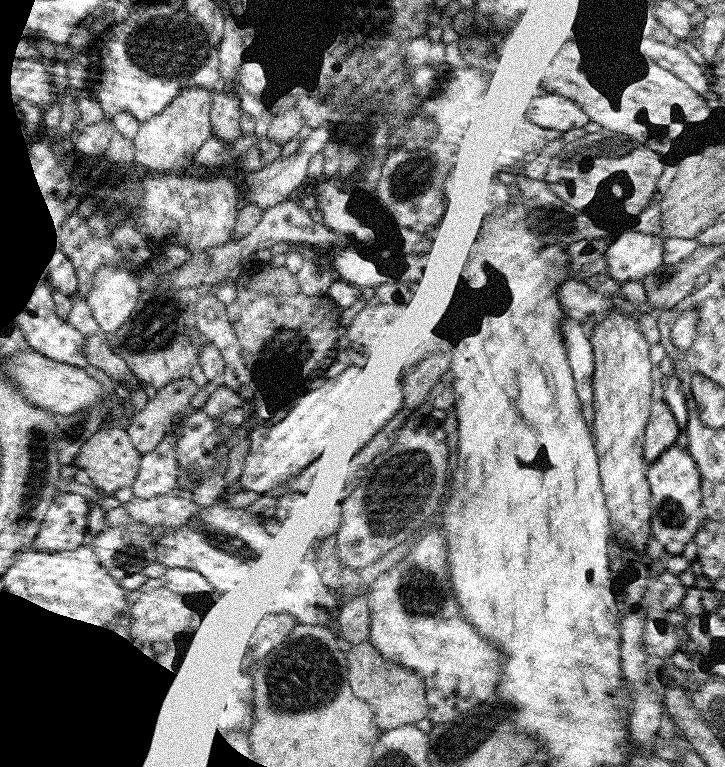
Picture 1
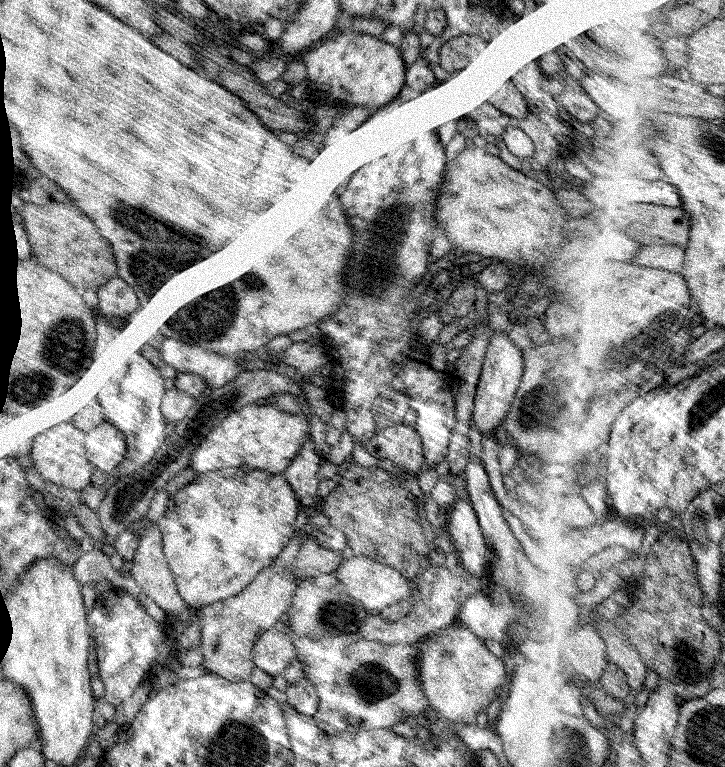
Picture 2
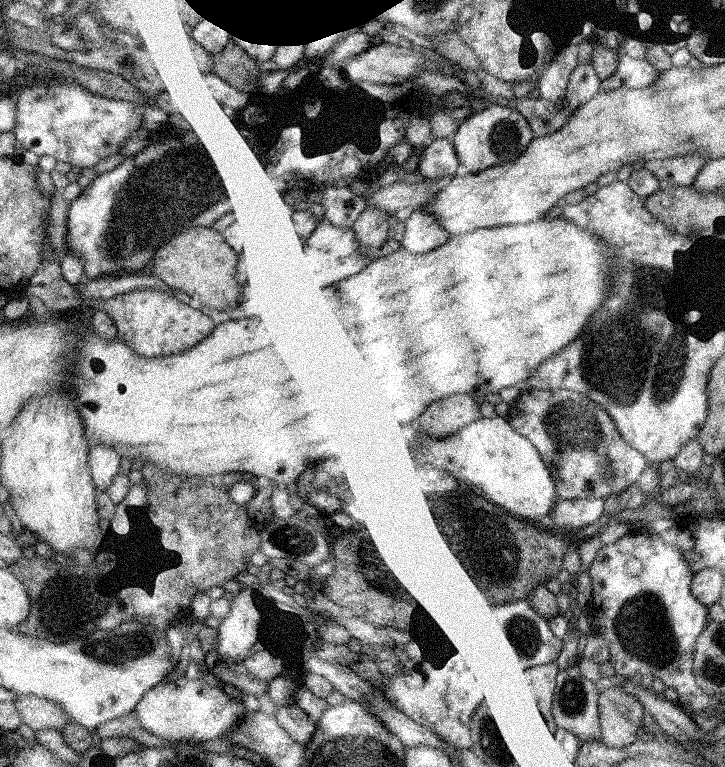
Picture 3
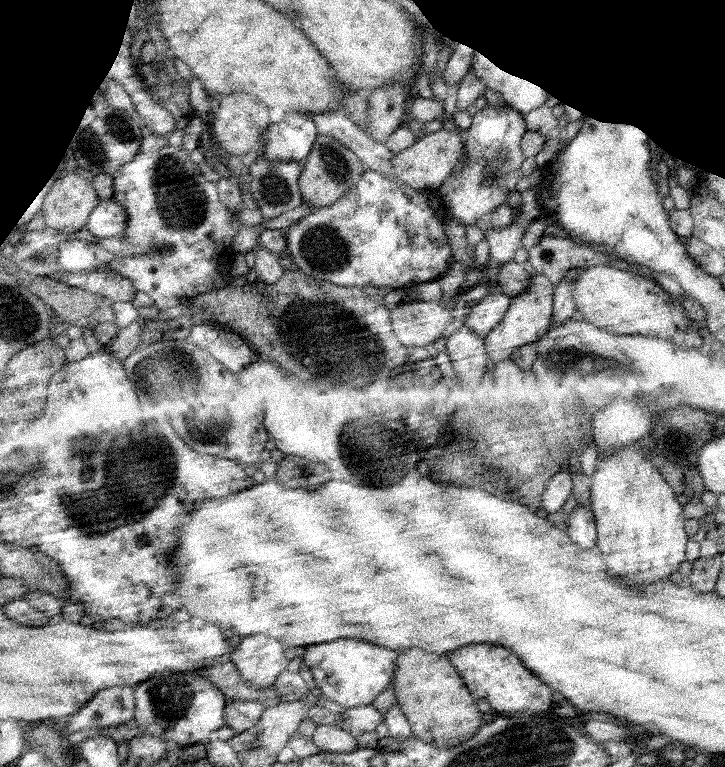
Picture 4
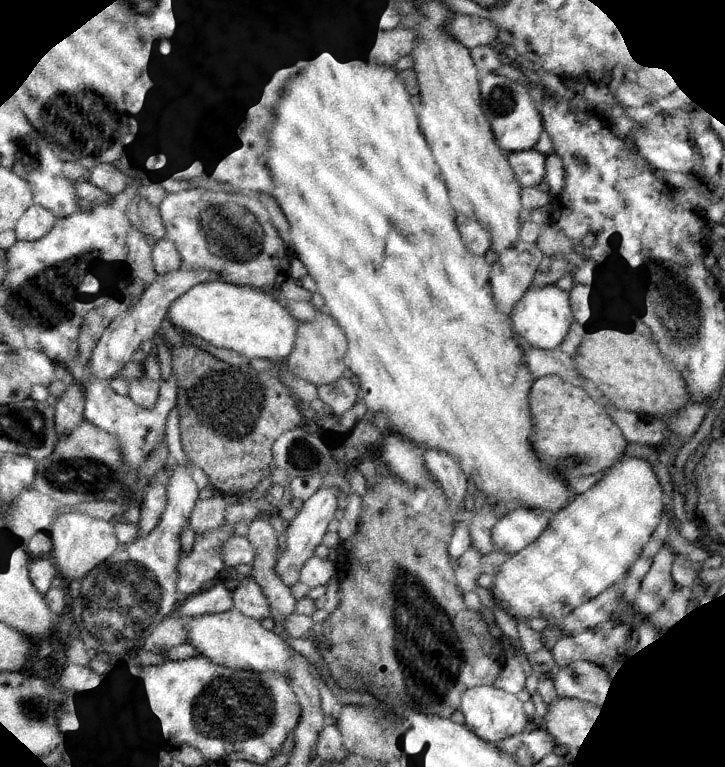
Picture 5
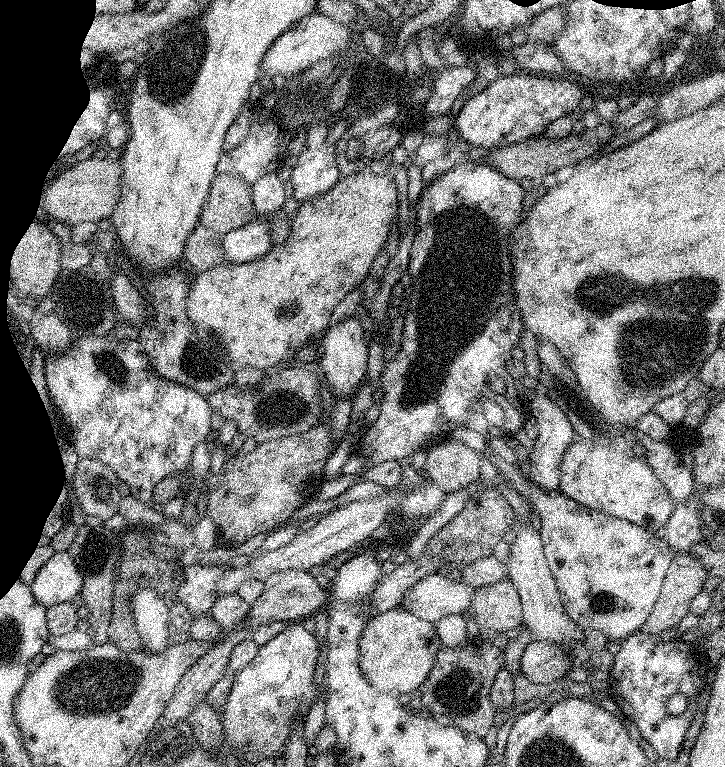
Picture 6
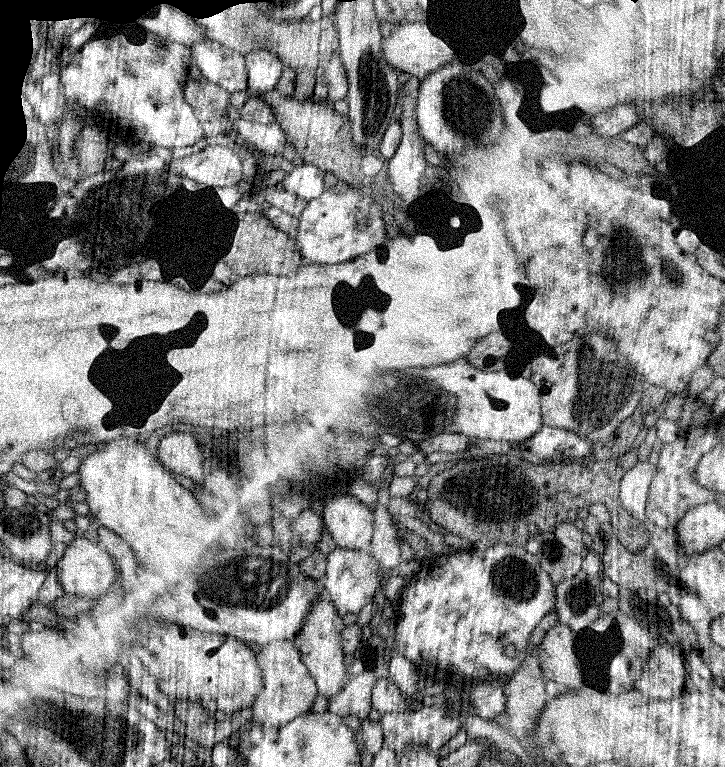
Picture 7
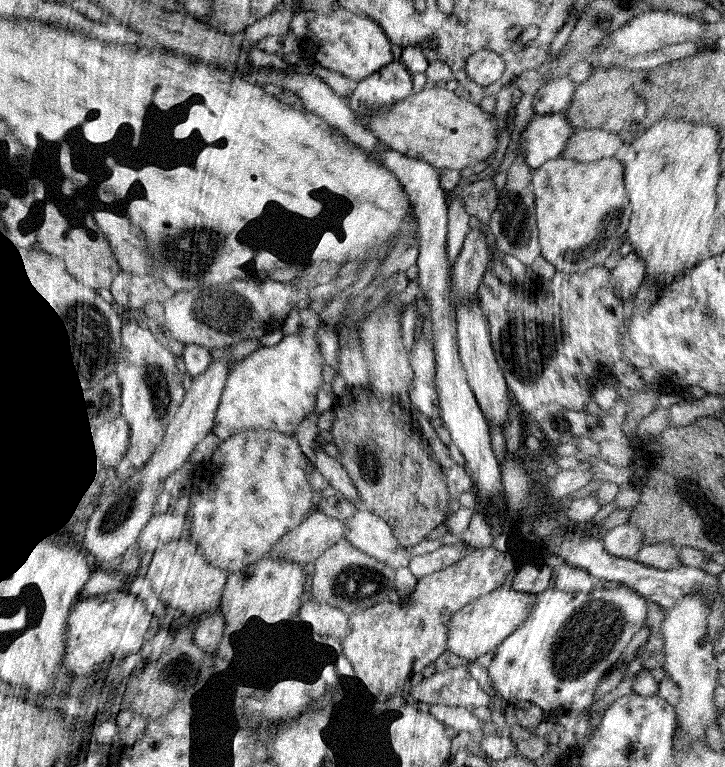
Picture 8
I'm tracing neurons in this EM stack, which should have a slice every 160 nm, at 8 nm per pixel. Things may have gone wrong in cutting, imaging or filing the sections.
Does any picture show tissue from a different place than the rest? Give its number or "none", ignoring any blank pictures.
none

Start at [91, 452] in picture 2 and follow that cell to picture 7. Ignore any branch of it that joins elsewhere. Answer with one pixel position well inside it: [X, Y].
[703, 528]

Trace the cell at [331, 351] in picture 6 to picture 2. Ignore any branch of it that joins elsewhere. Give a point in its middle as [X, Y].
[499, 379]

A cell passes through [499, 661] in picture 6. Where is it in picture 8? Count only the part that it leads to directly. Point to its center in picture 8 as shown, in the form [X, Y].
[386, 645]

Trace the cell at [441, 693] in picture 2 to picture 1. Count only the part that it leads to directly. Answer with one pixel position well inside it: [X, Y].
[170, 141]

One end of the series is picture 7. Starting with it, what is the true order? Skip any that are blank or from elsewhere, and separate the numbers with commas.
7, 4, 3, 5, 1, 8, 2, 6

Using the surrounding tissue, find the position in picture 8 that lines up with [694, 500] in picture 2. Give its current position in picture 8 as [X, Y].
[718, 391]

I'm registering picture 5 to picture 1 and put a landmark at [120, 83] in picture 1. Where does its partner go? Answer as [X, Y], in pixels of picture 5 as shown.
[174, 696]

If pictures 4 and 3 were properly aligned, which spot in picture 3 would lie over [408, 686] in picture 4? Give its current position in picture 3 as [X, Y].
[244, 283]

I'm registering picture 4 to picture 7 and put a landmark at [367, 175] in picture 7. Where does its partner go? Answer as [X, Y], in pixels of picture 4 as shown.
[284, 699]

